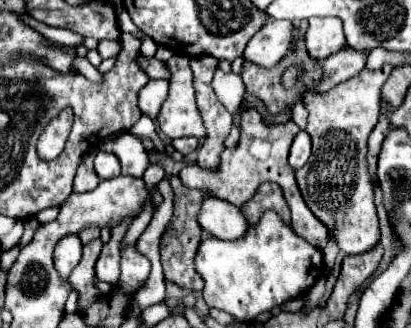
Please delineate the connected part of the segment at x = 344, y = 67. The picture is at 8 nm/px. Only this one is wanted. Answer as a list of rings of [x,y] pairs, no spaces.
[[[344,47],[342,51],[318,61],[318,65],[322,67],[322,79],[318,83],[314,83],[308,91],[316,93],[316,95],[324,95],[338,83],[354,77],[366,65],[366,53]]]

